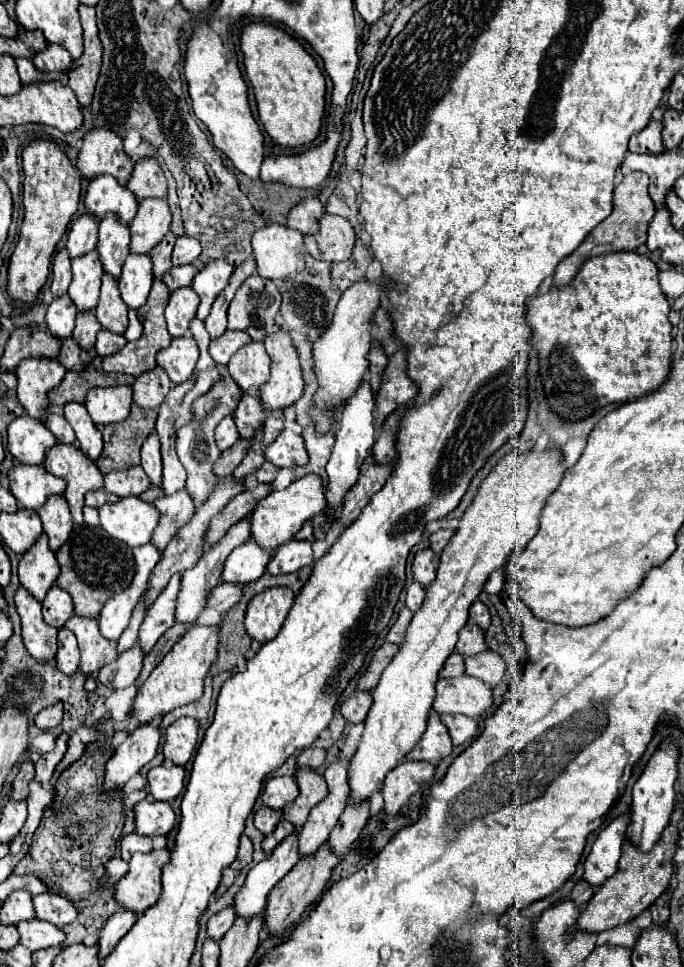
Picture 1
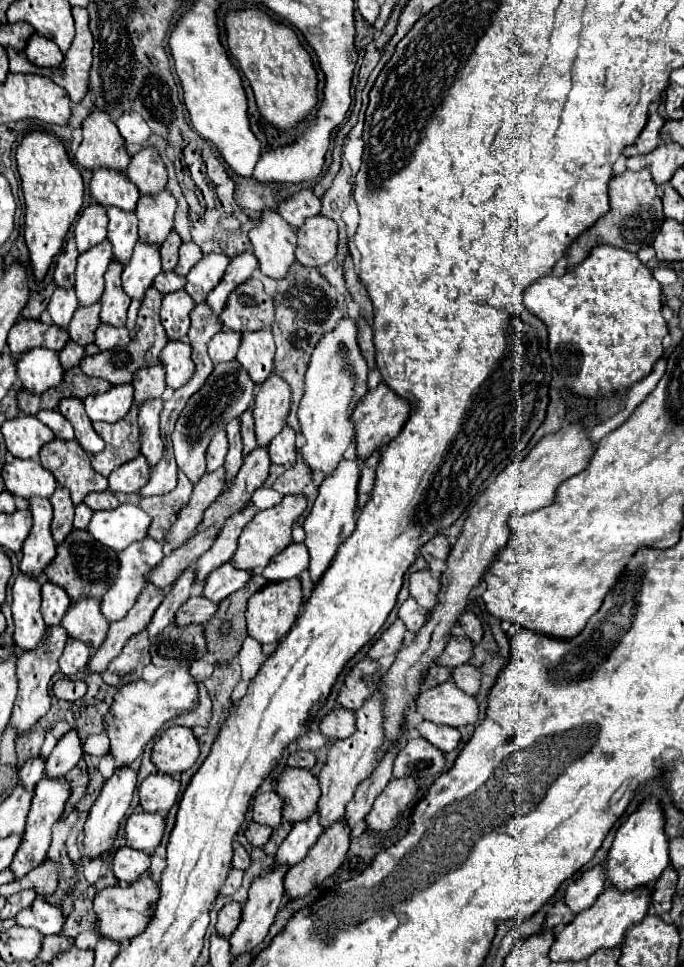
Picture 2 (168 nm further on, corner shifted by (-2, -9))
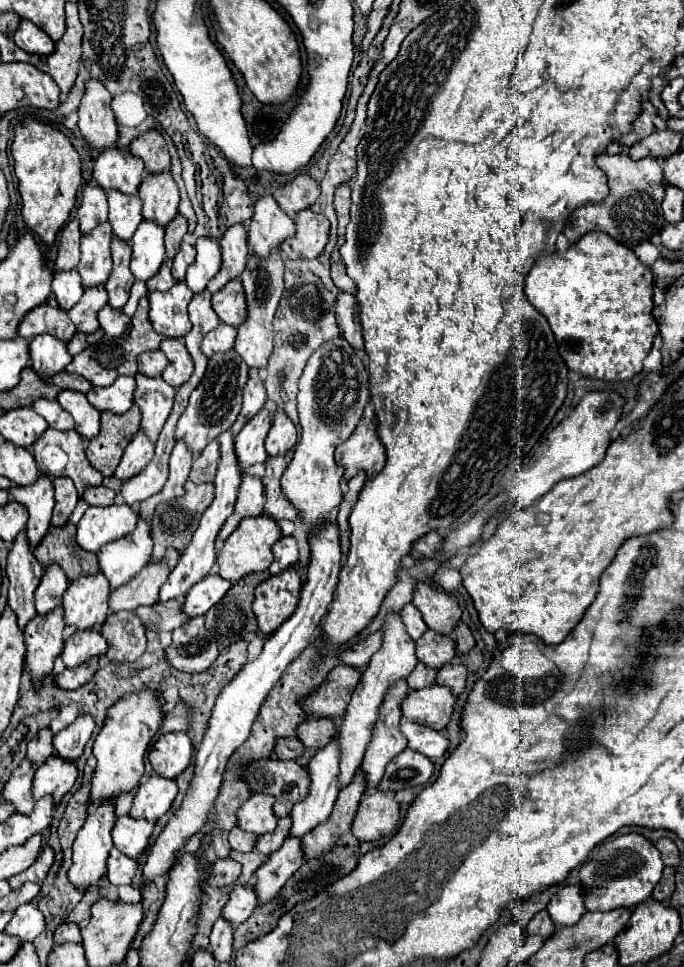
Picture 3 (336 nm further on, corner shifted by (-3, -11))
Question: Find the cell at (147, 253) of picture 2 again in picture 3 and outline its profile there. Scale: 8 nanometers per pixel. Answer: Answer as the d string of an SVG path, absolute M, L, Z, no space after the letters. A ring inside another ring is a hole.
M142 221L130 239L132 247L132 263L130 271L136 281L148 281L152 279L158 269L164 263L164 227L152 223L152 221Z

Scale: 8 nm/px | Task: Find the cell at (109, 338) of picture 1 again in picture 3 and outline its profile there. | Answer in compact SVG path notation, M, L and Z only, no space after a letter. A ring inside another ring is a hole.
M110 305L100 309L98 321L108 337L122 337L130 325L130 317L126 317L122 311L110 309Z

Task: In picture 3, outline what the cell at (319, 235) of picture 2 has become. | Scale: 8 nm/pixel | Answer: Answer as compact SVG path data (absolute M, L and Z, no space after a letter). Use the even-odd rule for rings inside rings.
M306 209L296 217L296 235L290 241L284 241L280 249L290 259L316 259L322 255L330 235L330 221Z

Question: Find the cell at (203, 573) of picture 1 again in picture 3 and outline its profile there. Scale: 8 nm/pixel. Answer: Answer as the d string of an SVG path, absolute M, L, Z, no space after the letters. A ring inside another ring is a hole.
M244 477L240 491L238 491L238 499L236 499L236 507L234 513L226 519L226 523L222 525L216 543L222 545L226 541L226 537L236 531L236 527L240 525L240 521L244 517L258 517L264 511L264 487L260 477Z

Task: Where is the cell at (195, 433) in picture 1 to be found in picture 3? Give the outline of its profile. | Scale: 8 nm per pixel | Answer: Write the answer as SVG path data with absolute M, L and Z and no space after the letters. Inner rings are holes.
M234 349L218 353L210 359L206 375L200 381L198 389L194 389L194 393L190 395L190 403L176 427L176 439L186 443L192 457L198 457L212 439L216 439L222 431L228 431L234 425L242 407L242 391L246 383L248 383L248 365L242 361L242 357L238 357Z

